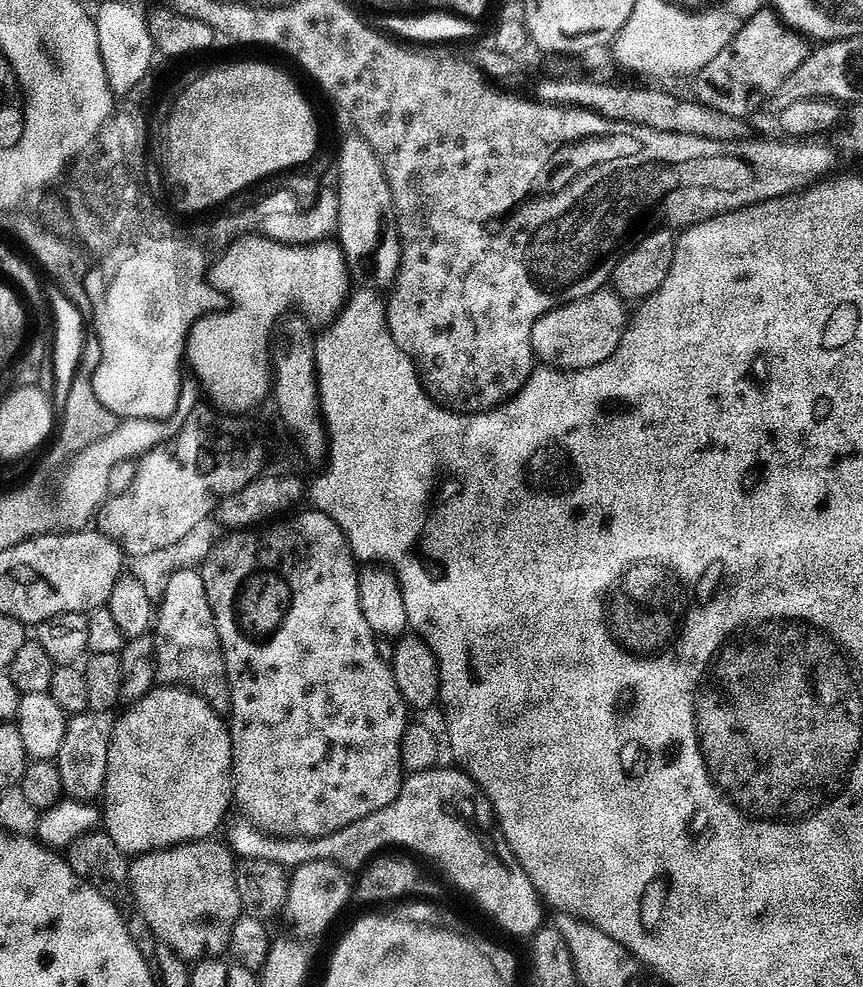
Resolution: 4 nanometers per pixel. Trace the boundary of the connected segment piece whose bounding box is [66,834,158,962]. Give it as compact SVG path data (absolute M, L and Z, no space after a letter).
M90 834L67 849L66 859L74 874L78 874L78 878L82 878L87 884L92 884L98 890L98 894L102 894L102 898L106 898L115 908L126 914L130 938L134 938L138 950L142 950L142 958L155 962L158 958L156 949L158 941L150 930L146 918L142 918L139 908L136 907L136 900L132 896L129 857L125 856L122 850L118 850L118 846L114 846L108 835Z

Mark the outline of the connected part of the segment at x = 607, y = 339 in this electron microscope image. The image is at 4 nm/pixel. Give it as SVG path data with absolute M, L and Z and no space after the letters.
M601 290L585 300L573 300L571 304L563 304L553 312L544 312L537 324L531 325L533 357L537 356L544 364L552 368L561 368L561 373L585 372L588 368L606 362L616 353L618 346L624 340L624 332L630 327L630 312L627 312L625 301L621 300L612 290Z

